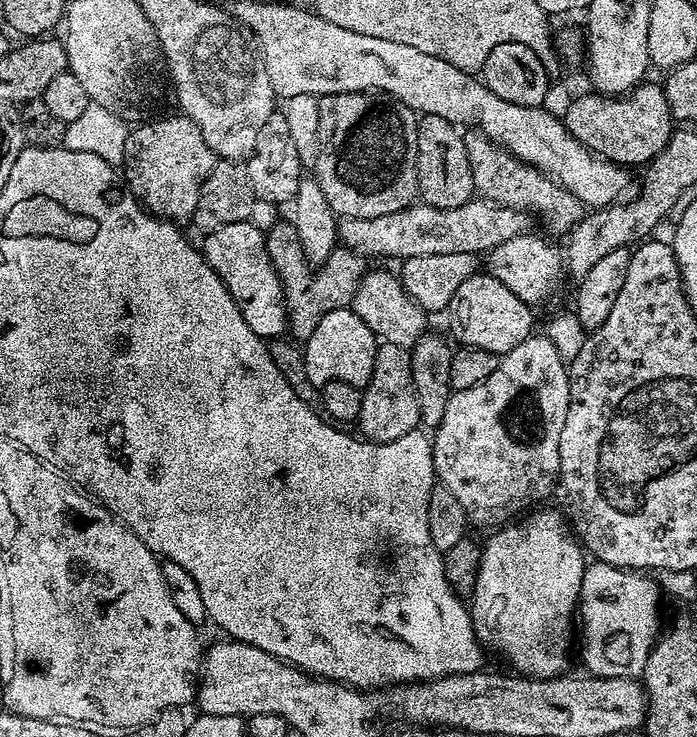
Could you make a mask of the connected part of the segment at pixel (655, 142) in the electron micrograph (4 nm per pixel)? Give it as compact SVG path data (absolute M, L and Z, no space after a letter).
M641 82L627 94L601 94L595 90L588 90L585 96L576 96L568 104L568 109L562 112L564 125L596 155L610 160L614 164L621 166L633 166L632 164L647 165L666 146L666 142L671 138L674 131L674 121L672 111L668 105L668 99L663 87L659 83L648 84Z

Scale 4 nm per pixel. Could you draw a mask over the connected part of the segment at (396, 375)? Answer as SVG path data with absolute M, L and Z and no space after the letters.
M381 343L376 350L372 378L362 389L359 435L373 444L389 444L415 433L419 424L418 398L412 385L412 357L405 349Z

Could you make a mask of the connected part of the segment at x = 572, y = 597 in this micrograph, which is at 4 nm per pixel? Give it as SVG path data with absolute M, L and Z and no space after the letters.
M533 511L531 514L528 514L533 514L533 516L525 515L523 518L517 519L515 522L508 522L503 526L497 527L495 531L493 531L496 533L494 533L488 541L486 539L483 541L480 564L476 568L476 584L472 587L470 593L470 611L472 614L472 625L476 631L476 636L480 639L481 645L488 647L489 644L490 647L497 648L498 651L504 652L505 658L516 667L513 669L515 669L519 675L531 676L534 680L551 680L552 677L561 675L561 673L567 669L564 667L568 664L568 639L572 636L572 616L574 620L574 617L578 612L580 587L584 581L586 559L584 560L585 553L582 551L581 545L577 543L571 535L568 537L567 534L564 533L565 521L562 519L559 511L556 511L557 513L535 512L536 511Z

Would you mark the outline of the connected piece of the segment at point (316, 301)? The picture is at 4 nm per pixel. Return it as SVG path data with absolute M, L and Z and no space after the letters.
M292 222L276 224L272 229L267 229L266 250L284 288L284 306L288 309L288 332L296 342L308 340L310 334L314 334L314 326L318 326L318 322L322 322L326 314L349 307L361 280L364 279L365 257L343 246L337 246L330 258L326 258L326 262L314 270L302 250L302 242L296 233L295 223Z

